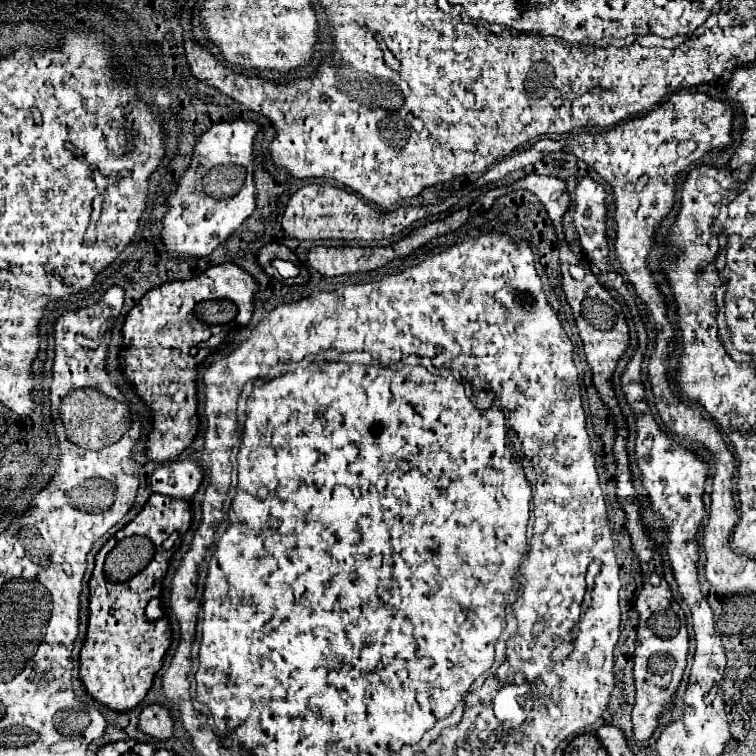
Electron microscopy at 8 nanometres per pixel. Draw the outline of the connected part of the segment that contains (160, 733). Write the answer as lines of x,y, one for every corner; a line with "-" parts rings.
152,704
146,706
140,714
140,722
138,722
140,730
148,736
154,736
158,740
166,740
172,736
174,730
174,720
170,716
170,710
166,706
160,704

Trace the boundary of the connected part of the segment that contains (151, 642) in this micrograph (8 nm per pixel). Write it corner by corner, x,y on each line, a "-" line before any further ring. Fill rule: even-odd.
152,494
150,500
146,502
146,506
142,508
142,512
130,524
126,524
126,528
118,530
112,538
112,540
120,540
120,536
142,534
142,536
148,536
150,540
156,540
156,556
152,558
152,564
148,564
148,568
144,568
144,572
136,574
136,578
132,578
132,580
112,584
112,582
106,580
104,568
102,568
104,566
102,562
104,562
106,556
98,556
98,564
96,564
92,580
90,580
90,620
88,620
88,636
86,636
86,642
82,646
82,682
84,682
86,690
98,702
102,702
104,706
114,708
118,712
128,712
144,700
144,696
152,688
156,672
162,668
162,658
164,658
164,654
166,654
166,650
170,648
170,642
172,642
172,628
170,628
168,618
160,618
156,622
150,622
144,614
146,604
154,596
160,596
160,592
162,592
162,578
166,576
170,558
174,556
174,550
168,548
172,534
178,530
178,536
184,536
186,530
190,528
190,522
192,522
192,510
190,508
184,510
184,512
178,512
178,514
172,514
172,512
168,514
170,506
190,506
190,504
186,500
176,500
176,498

